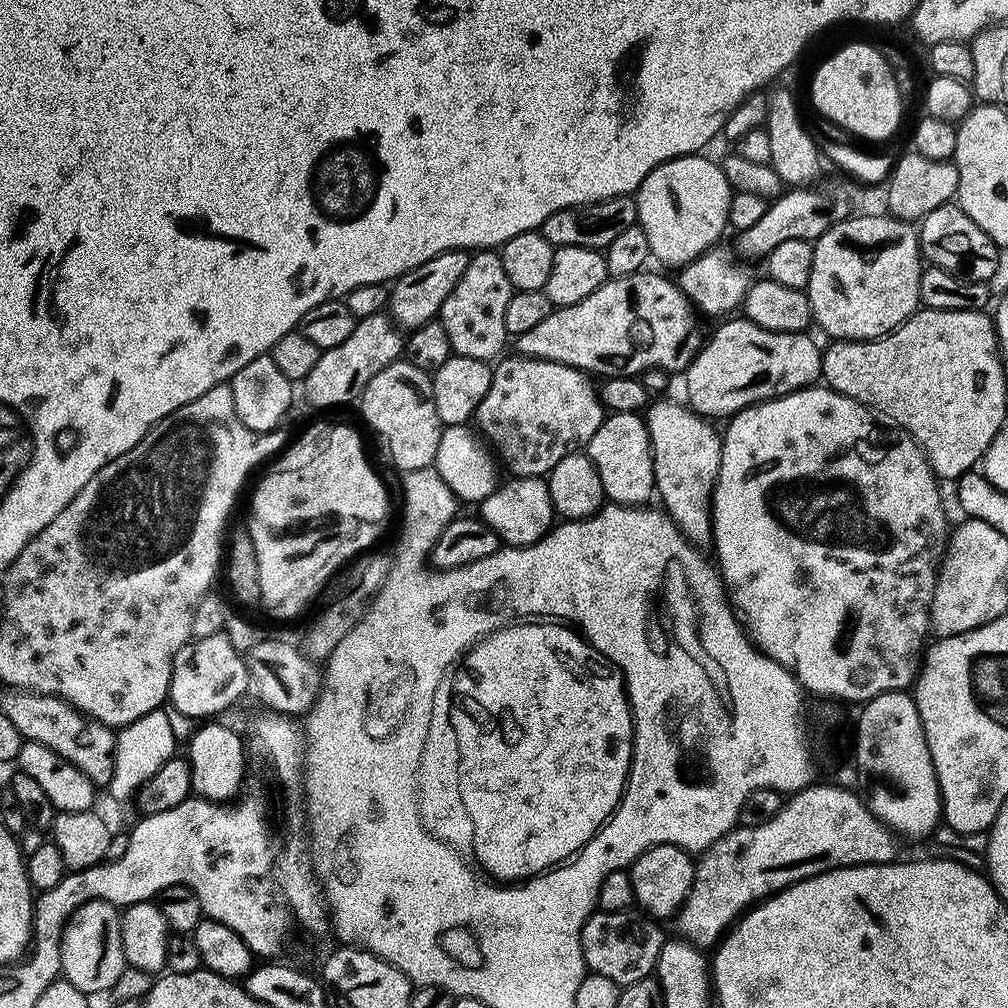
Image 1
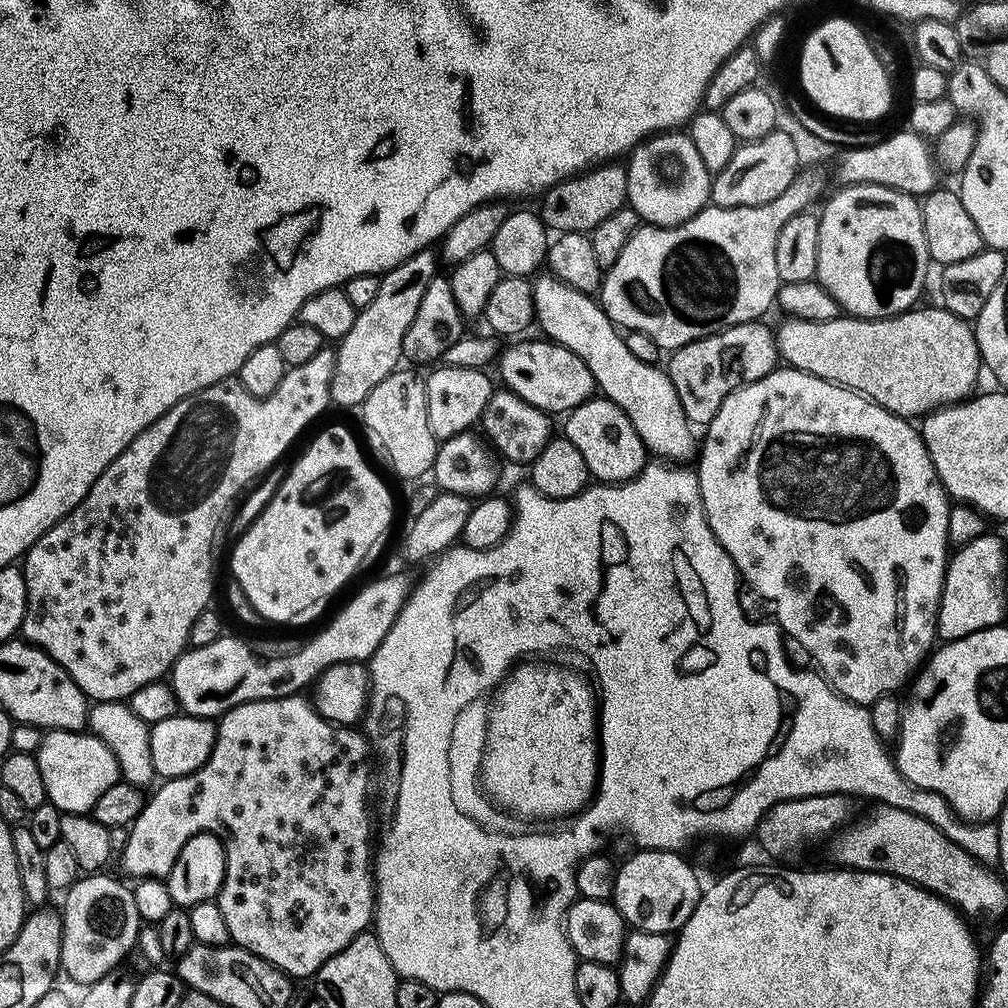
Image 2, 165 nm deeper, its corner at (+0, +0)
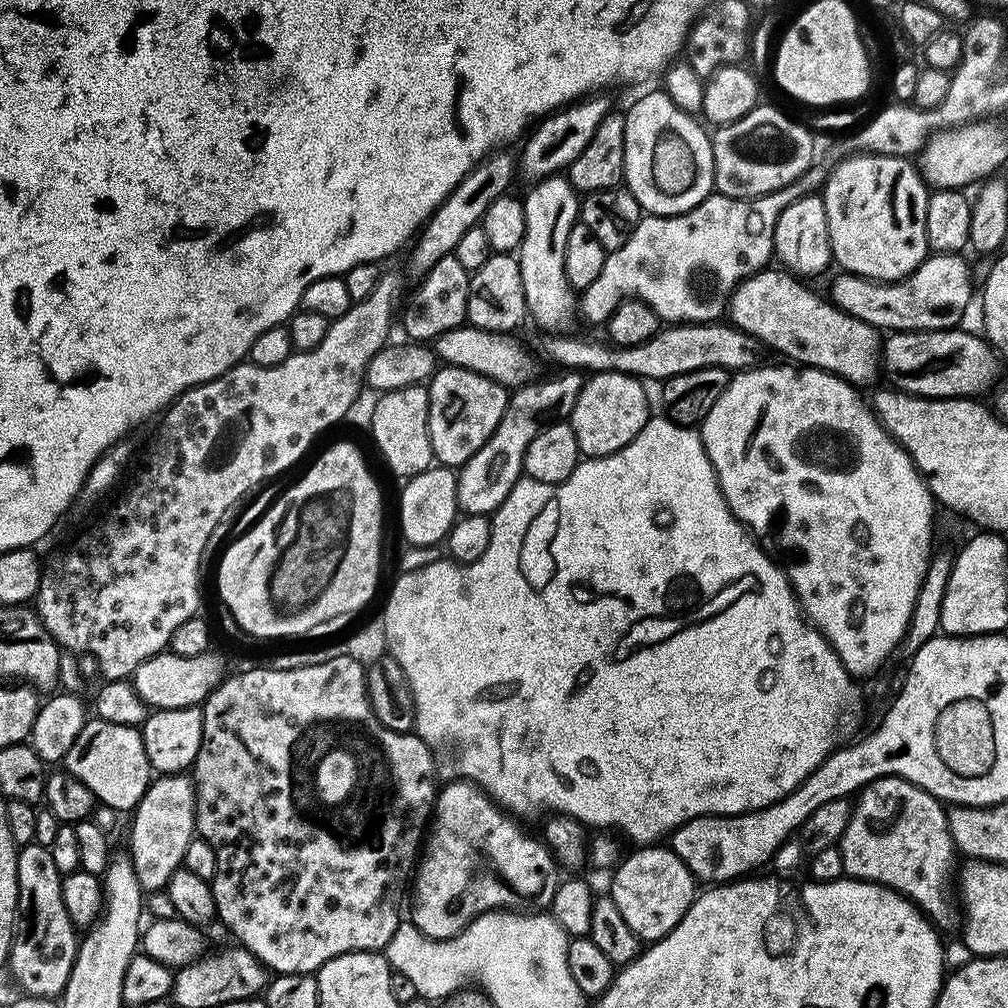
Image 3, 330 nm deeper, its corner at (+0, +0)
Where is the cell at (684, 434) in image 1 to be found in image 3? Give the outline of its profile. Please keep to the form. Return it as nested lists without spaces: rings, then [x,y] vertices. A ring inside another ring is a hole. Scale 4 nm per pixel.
[[[557,174],[539,180],[537,184],[527,189],[528,193],[522,196],[525,210],[525,236],[518,249],[518,259],[521,266],[522,287],[525,291],[525,301],[528,303],[527,315],[544,328],[543,331],[555,334],[564,334],[569,331],[578,310],[578,298],[575,289],[569,284],[565,274],[566,243],[570,230],[579,221],[580,196],[567,177]]]

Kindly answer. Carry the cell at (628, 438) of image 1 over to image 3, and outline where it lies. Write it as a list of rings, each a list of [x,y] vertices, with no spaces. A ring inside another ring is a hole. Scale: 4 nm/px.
[[[594,372],[581,383],[578,402],[574,402],[570,417],[581,457],[609,456],[638,438],[650,419],[648,392],[643,386],[637,377],[621,372]]]

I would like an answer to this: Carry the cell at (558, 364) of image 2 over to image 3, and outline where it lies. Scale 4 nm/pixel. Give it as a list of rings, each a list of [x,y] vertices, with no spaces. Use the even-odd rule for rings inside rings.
[[[465,326],[450,330],[437,338],[434,341],[434,351],[445,365],[477,372],[509,390],[515,390],[532,383],[541,375],[541,361],[531,347],[528,349],[522,341],[515,340],[514,337],[516,336],[507,332],[491,332]]]

